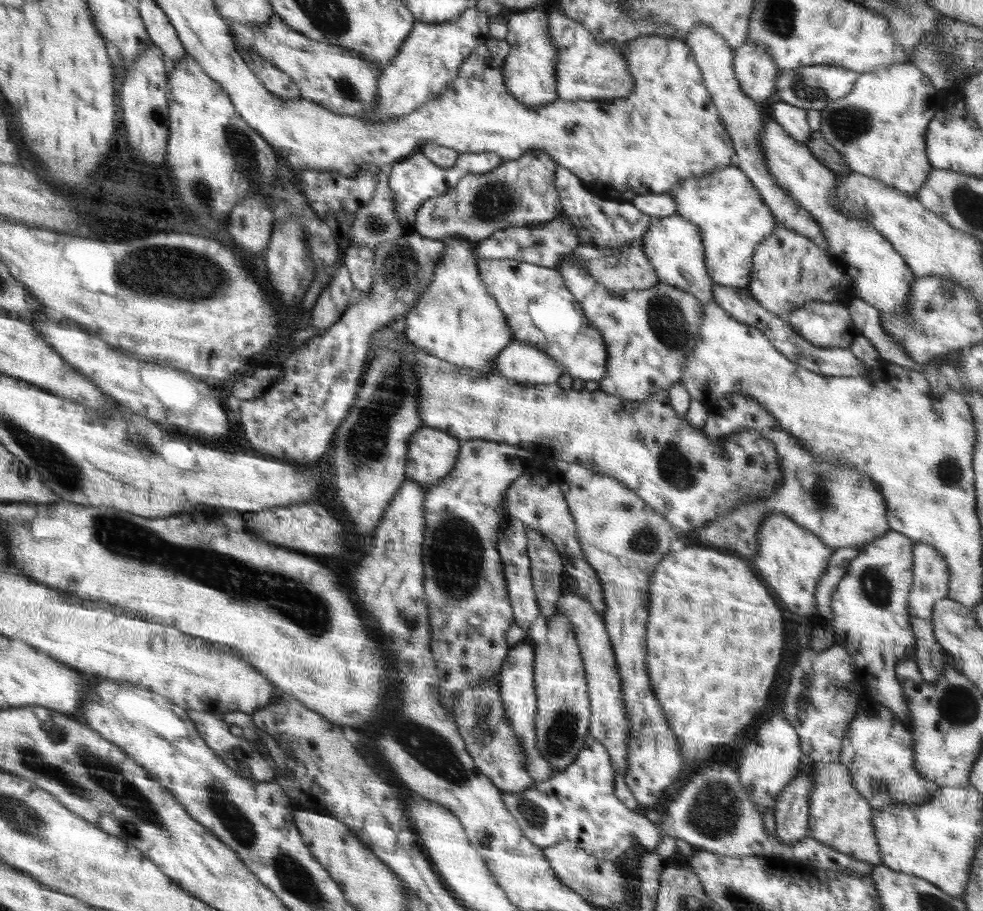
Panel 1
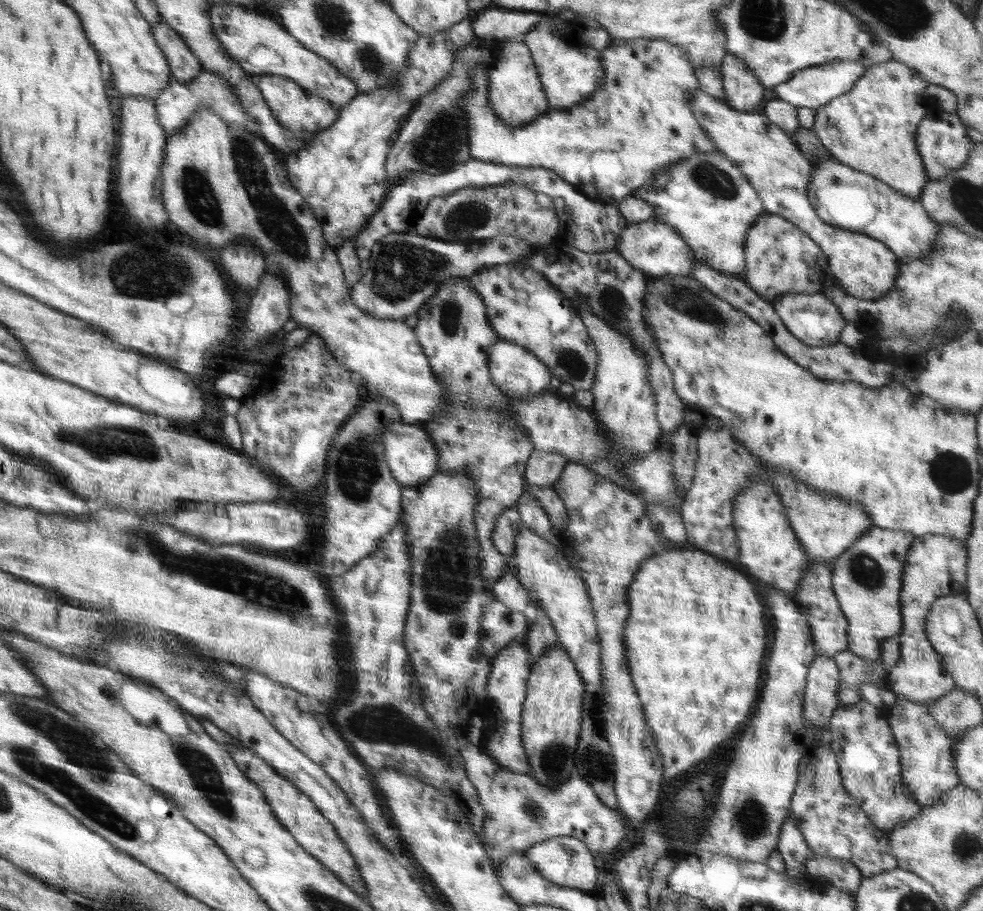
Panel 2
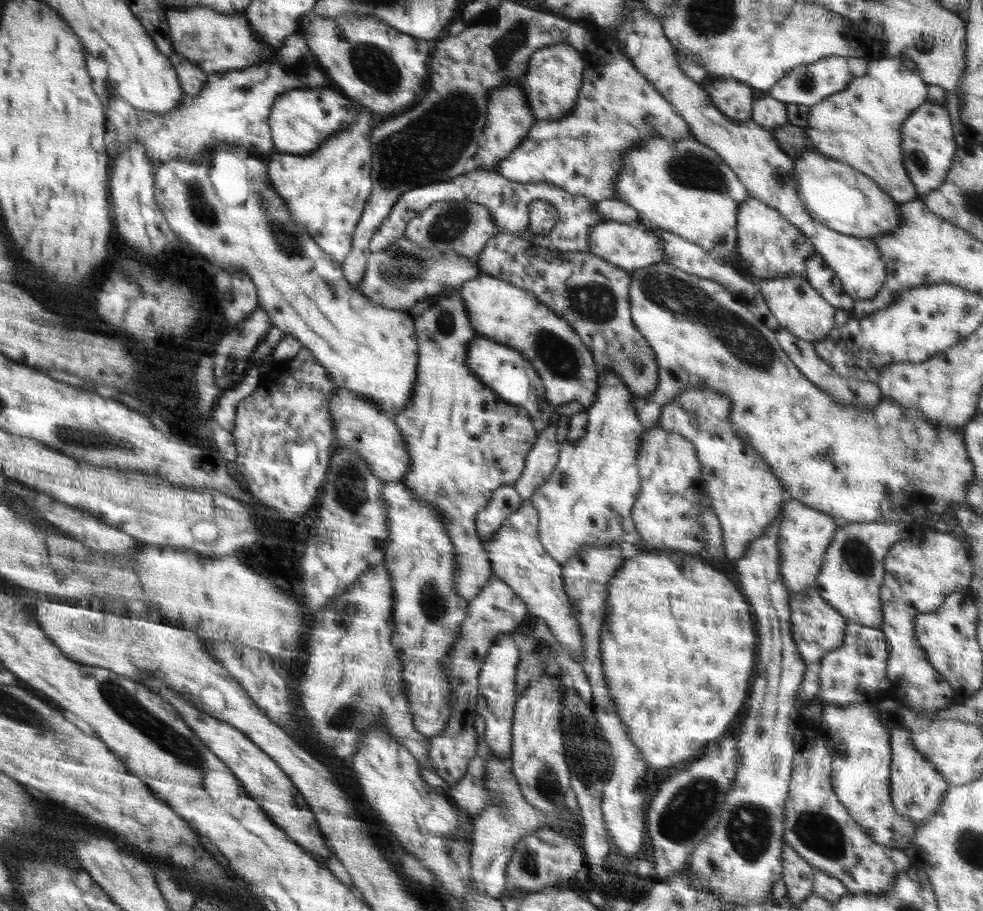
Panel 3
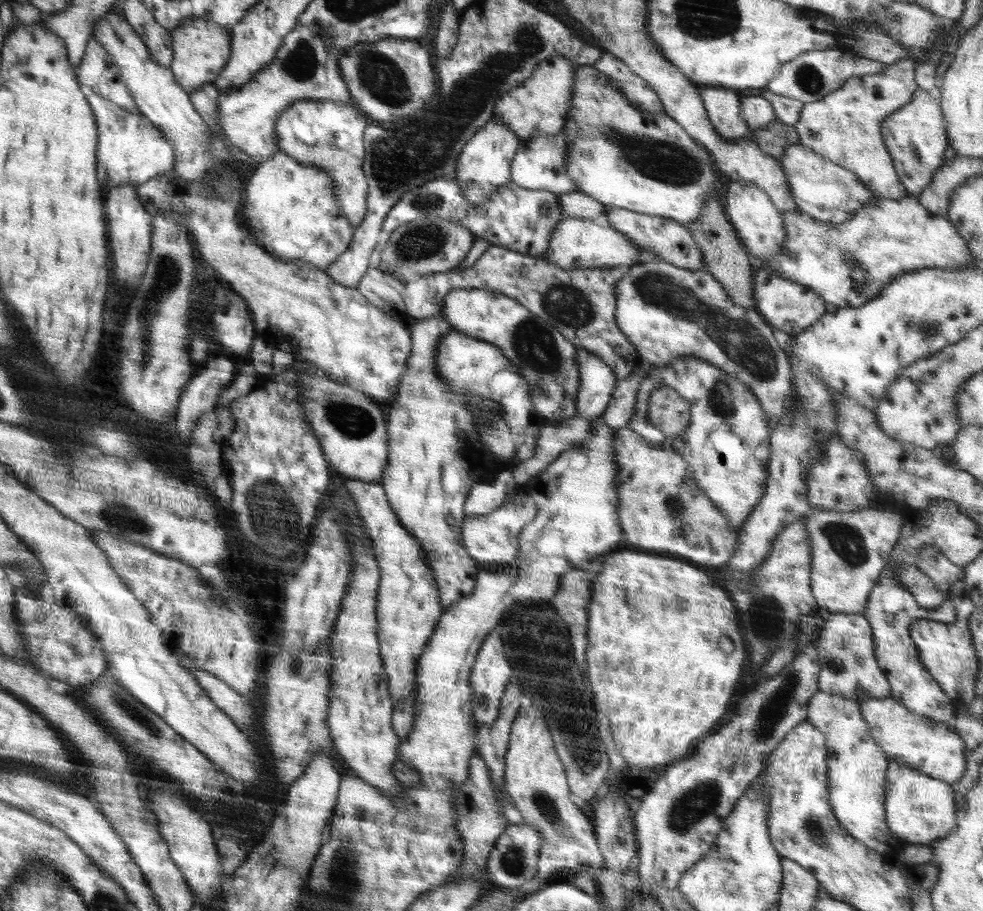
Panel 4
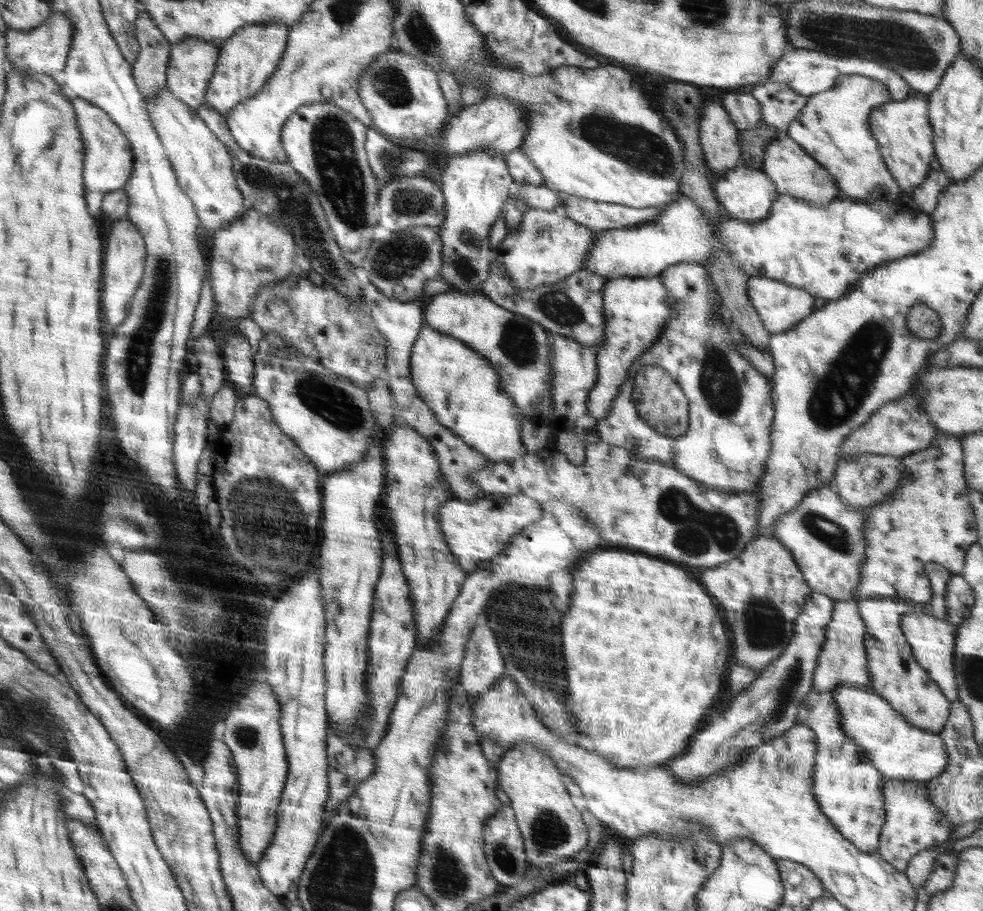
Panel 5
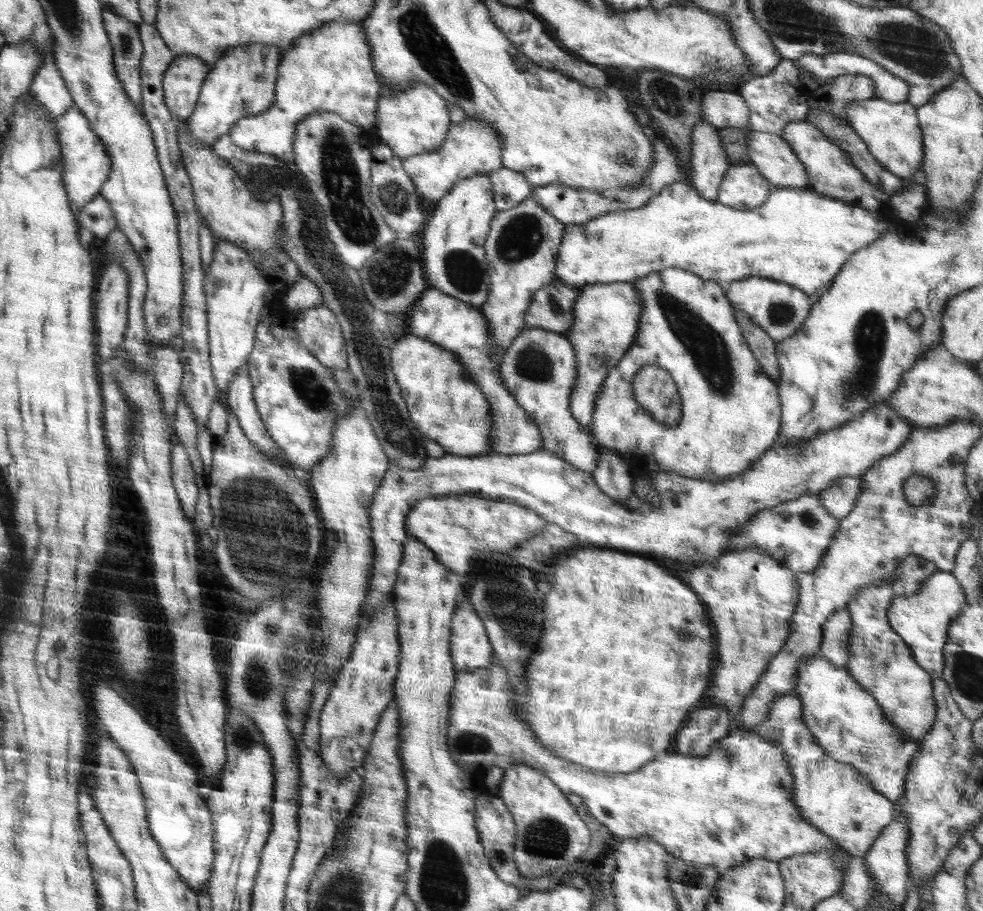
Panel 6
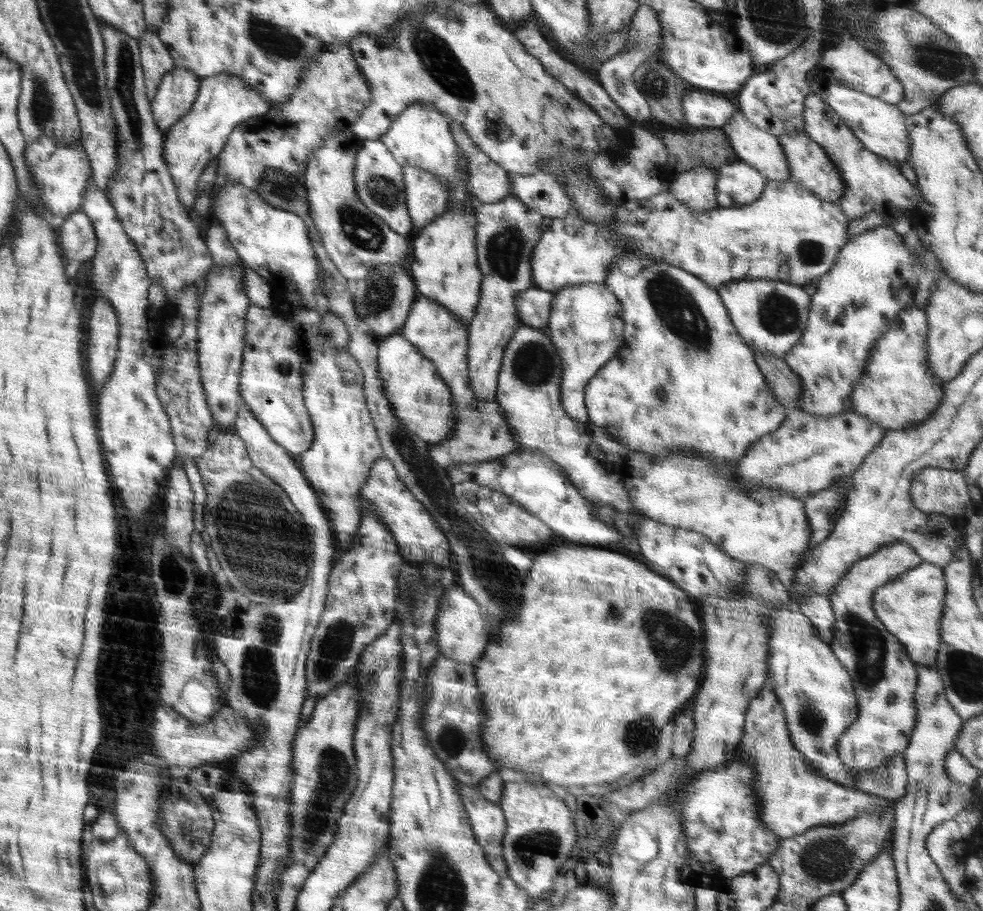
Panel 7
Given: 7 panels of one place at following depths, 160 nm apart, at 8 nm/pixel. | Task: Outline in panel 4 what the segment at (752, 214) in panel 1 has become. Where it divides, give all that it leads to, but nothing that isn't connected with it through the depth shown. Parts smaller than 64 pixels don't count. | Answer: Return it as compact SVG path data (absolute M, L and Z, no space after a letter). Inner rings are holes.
M579 65L575 74L570 112L563 131L567 134L567 175L577 191L612 205L653 217L664 217L691 225L703 213L705 200L714 195L718 200L725 193L720 170L706 148L696 142L673 119L666 116L644 114L629 104L629 100L591 65Z

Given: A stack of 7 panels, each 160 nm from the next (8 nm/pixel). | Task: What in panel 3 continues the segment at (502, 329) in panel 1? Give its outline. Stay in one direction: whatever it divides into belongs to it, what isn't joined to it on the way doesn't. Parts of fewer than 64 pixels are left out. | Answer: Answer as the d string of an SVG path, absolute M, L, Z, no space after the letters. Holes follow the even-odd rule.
M452 289L449 295L431 304L414 319L418 347L414 394L407 405L393 415L412 459L412 468L408 468L408 474L404 474L402 482L412 491L412 495L431 503L446 518L448 537L451 538L456 556L453 586L458 597L472 601L494 575L476 529L476 513L492 500L492 494L500 490L500 486L514 486L514 482L521 478L528 451L538 432L528 412L501 399L467 367L468 345L479 334L469 321L459 289Z

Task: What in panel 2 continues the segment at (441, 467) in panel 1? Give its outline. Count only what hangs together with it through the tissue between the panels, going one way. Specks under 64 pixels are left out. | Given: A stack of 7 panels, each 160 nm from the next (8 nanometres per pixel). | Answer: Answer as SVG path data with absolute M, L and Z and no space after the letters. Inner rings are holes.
M404 421L392 422L390 426L381 428L381 444L383 444L383 452L390 473L401 486L424 484L424 482L428 482L428 478L438 474L440 456L435 443L431 441L422 424L408 424Z

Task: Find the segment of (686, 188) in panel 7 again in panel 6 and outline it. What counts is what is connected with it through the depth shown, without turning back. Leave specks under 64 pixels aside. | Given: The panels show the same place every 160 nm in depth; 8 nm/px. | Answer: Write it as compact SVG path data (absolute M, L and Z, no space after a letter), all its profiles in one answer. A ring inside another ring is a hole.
M699 121L691 137L691 177L687 182L702 198L716 201L725 172L732 166L723 149L719 130L706 121Z

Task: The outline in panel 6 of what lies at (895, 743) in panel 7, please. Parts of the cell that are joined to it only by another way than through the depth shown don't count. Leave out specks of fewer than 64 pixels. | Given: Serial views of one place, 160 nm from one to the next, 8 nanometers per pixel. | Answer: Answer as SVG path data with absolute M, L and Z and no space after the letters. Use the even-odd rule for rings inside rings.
M908 556L900 560L897 577L881 585L868 585L848 602L845 610L851 614L849 632L849 659L846 668L879 703L891 726L904 732L904 739L920 741L932 728L937 708L933 697L933 678L913 659L911 651L903 646L903 640L893 631L887 617L891 596L918 594L921 582L938 570L927 558Z

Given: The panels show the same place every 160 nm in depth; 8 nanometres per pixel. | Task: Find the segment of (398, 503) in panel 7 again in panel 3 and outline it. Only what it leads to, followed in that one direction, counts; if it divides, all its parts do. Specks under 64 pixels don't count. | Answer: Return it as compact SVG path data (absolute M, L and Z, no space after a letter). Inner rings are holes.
M521 502L520 508L506 518L504 526L489 541L482 541L491 562L492 572L504 581L527 606L530 615L543 619L557 639L566 648L573 660L579 662L583 656L583 642L579 624L572 614L568 595L563 589L563 565L556 562L540 544L539 516L531 502Z

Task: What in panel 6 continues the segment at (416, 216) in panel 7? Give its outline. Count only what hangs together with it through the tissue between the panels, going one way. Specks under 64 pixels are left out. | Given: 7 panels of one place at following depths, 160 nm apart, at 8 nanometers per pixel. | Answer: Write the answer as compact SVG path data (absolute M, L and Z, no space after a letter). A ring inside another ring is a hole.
M465 116L464 121L450 124L446 138L436 150L426 150L422 154L416 154L408 158L401 159L405 173L410 177L411 183L416 187L416 192L421 198L421 204L432 211L437 202L462 178L476 176L499 169L502 167L502 145L499 141L496 127L490 127L482 119L474 119L474 116Z

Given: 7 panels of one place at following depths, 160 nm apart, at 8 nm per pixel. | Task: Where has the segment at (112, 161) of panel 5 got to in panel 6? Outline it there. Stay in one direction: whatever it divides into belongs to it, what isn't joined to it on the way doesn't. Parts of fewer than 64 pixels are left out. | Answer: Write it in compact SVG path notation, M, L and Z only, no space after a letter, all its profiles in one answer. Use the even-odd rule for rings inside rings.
M73 105L67 113L56 120L57 137L63 147L65 158L64 185L76 212L87 205L94 197L101 194L101 190L108 182L112 170L112 155L106 145L92 128L91 120Z

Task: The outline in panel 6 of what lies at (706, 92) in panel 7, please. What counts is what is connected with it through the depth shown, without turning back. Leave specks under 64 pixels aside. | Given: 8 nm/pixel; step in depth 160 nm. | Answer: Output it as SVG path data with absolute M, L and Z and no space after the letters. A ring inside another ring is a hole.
M708 92L701 102L700 121L718 128L737 127L746 129L750 124L750 110L738 92Z

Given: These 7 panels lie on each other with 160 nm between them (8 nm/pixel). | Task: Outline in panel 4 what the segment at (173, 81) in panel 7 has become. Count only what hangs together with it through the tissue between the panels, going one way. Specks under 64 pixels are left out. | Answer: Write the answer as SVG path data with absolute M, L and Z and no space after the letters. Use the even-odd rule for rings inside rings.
M188 19L182 27L171 30L173 60L169 67L180 86L190 95L193 90L212 83L231 60L233 38L231 28L220 27L208 19Z

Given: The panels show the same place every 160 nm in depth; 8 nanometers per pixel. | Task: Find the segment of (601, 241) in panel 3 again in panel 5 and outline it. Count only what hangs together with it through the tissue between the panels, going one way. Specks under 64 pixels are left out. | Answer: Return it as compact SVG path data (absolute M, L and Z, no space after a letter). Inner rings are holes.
M531 208L521 216L519 227L508 231L503 241L491 249L491 257L498 259L503 264L511 284L519 290L552 284L570 276L573 272L582 270L581 266L588 260L589 248L598 233L597 229L582 226L579 222L566 217L562 208L554 210Z

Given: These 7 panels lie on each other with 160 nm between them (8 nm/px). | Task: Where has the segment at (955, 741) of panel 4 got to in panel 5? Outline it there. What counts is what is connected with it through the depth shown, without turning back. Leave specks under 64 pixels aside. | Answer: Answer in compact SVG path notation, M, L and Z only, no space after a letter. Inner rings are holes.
M849 684L838 685L830 693L839 708L844 735L861 746L866 758L880 771L884 783L894 778L927 781L948 764L948 753L940 736L912 725L879 694L865 686Z

